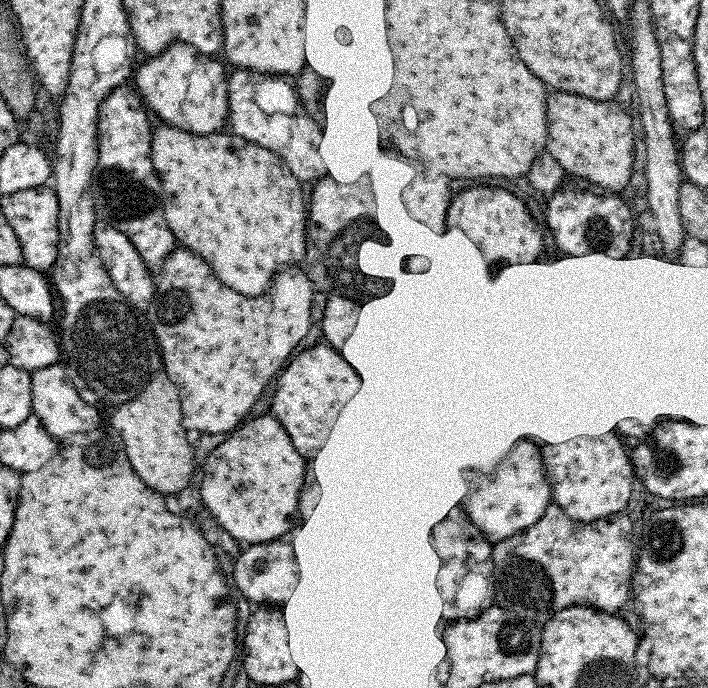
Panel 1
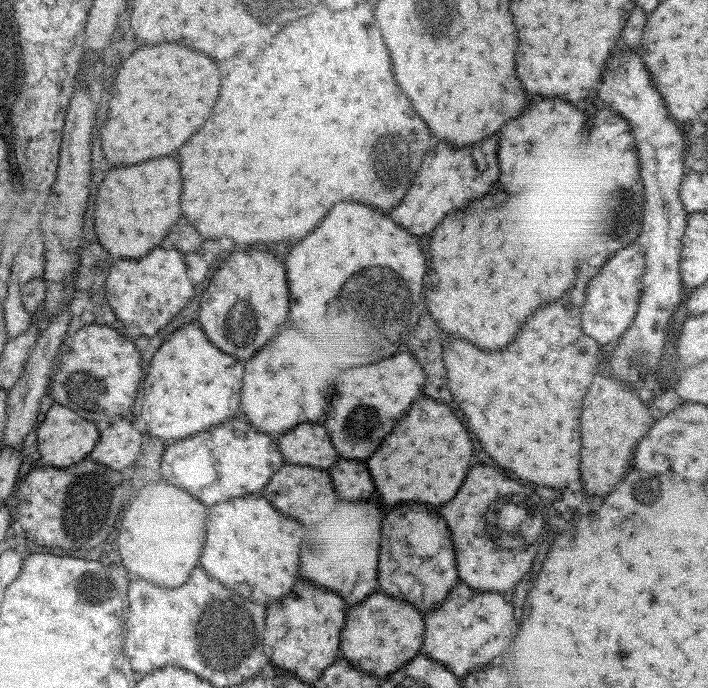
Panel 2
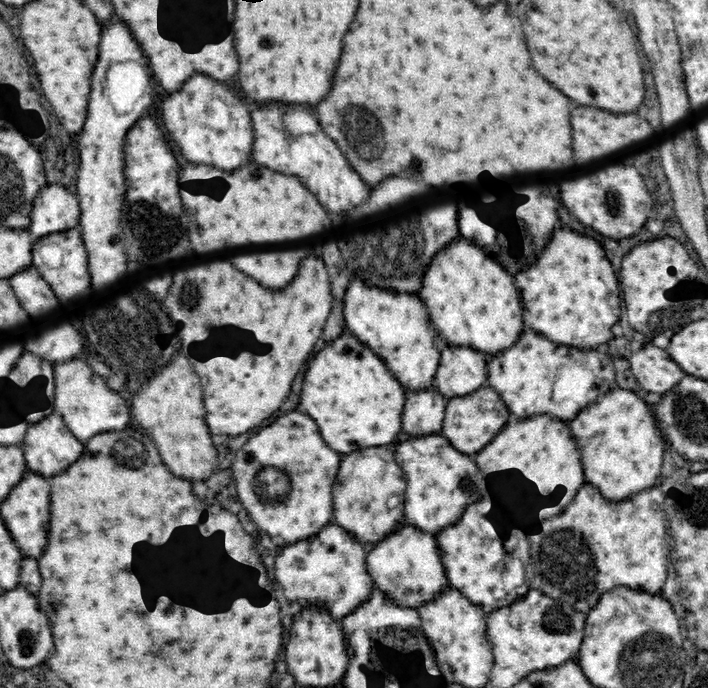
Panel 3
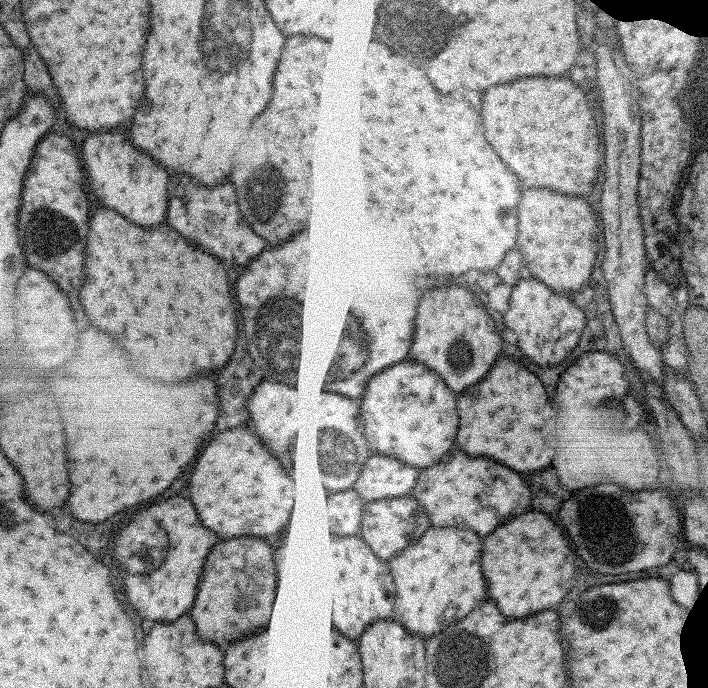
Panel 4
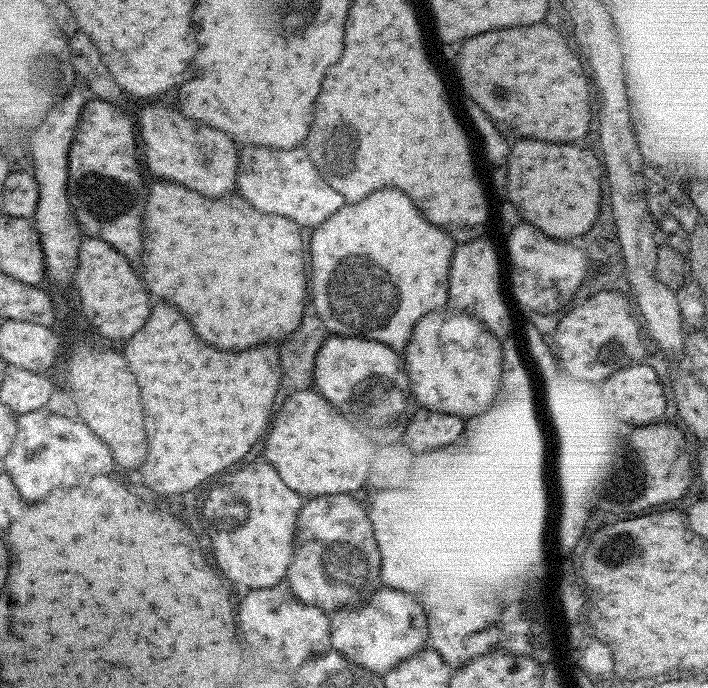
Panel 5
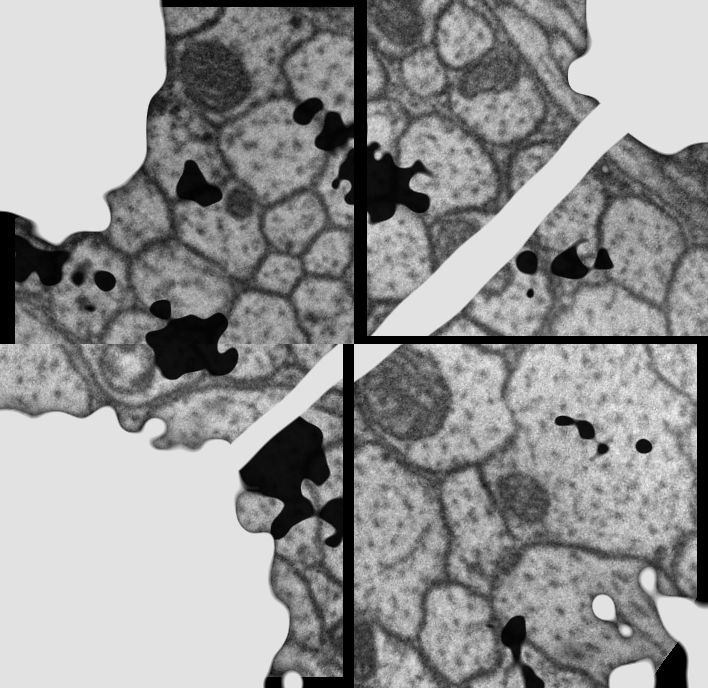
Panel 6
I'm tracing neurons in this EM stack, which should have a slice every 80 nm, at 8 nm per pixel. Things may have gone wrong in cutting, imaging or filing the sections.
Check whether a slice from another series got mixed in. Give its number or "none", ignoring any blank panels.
none

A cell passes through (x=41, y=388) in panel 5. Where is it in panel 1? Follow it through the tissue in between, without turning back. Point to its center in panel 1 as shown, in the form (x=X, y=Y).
(x=32, y=348)

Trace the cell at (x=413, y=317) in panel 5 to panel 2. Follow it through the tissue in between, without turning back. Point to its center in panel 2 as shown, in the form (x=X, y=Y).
(x=353, y=285)

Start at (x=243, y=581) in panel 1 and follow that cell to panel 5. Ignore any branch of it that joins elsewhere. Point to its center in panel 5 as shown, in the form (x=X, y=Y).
(x=285, y=633)

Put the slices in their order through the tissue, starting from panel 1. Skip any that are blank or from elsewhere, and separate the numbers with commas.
1, 3, 6, 2, 4, 5

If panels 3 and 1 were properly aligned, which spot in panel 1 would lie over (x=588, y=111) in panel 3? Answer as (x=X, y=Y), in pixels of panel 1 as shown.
(x=566, y=104)

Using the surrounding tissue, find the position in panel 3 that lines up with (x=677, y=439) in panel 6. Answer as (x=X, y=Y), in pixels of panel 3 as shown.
(x=481, y=20)

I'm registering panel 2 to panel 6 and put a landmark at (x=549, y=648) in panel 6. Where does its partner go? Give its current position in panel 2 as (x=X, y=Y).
(x=504, y=51)

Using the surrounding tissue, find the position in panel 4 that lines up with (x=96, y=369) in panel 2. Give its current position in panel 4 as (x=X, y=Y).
(x=598, y=392)

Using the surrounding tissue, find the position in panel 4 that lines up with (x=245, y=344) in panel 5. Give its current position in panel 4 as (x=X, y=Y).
(x=175, y=386)

